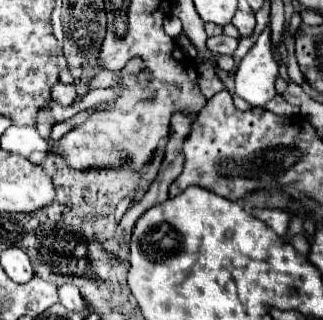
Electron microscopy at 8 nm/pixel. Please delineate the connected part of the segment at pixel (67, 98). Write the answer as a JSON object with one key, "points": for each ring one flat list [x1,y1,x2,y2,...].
{"points":[[55,84,53,86,53,90,51,90,51,98,57,102,57,104,61,104,61,106,69,106,73,100,75,100,75,96,77,96,77,92,75,92,75,88,73,86,65,86,65,84]]}

